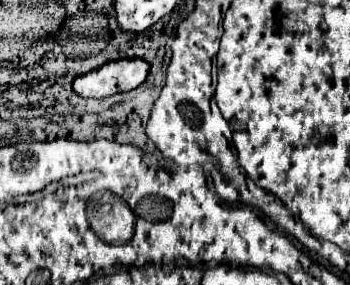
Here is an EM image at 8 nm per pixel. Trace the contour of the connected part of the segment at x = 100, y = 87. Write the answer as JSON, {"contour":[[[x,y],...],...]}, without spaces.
{"contour":[[[142,59],[108,61],[102,67],[76,77],[72,89],[80,97],[110,97],[114,93],[136,89],[140,83],[144,83],[148,69],[148,63]]]}

